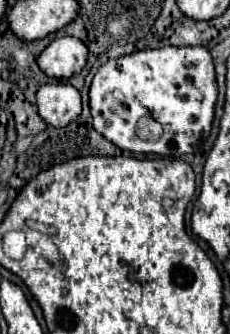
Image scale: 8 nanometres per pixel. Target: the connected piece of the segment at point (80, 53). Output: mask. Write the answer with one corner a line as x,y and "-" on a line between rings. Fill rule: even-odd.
63,36
53,40
37,58
39,68
59,80
67,80
73,74
79,74
87,64
87,46
73,36

